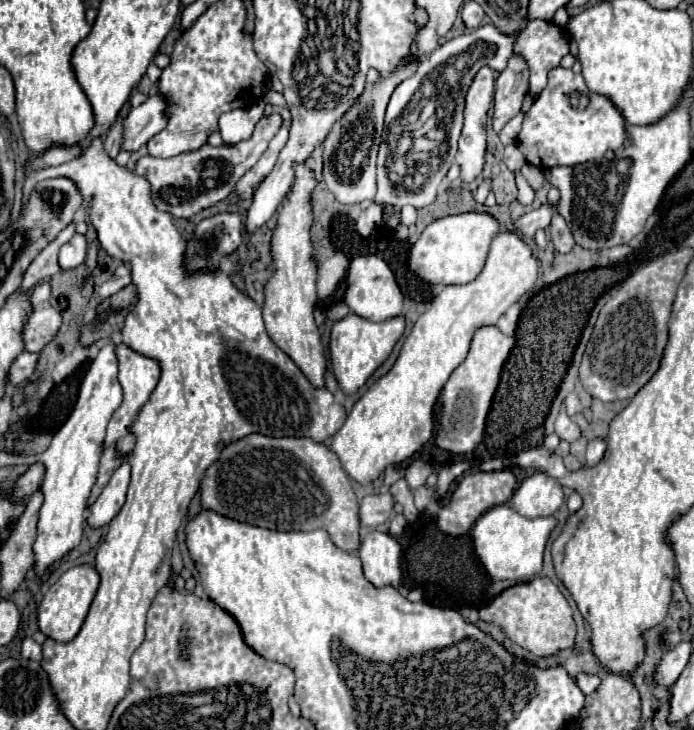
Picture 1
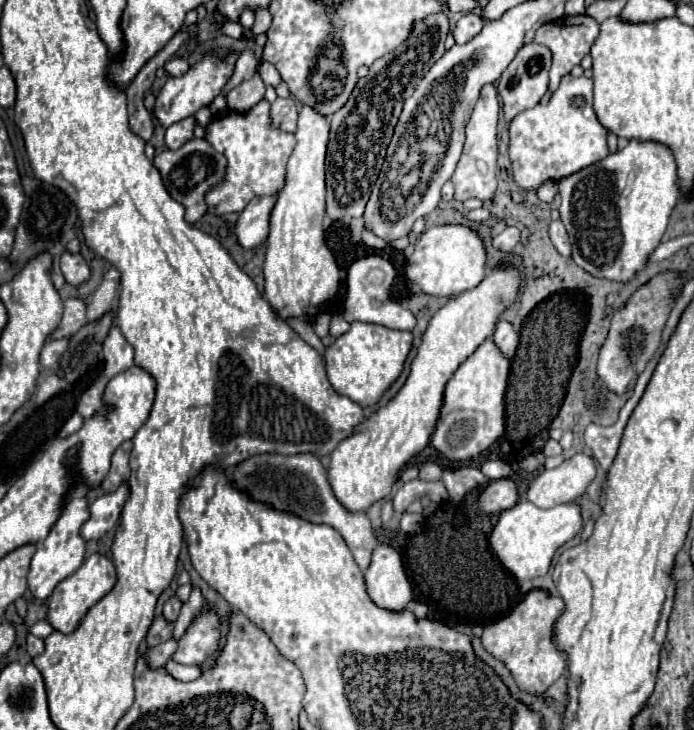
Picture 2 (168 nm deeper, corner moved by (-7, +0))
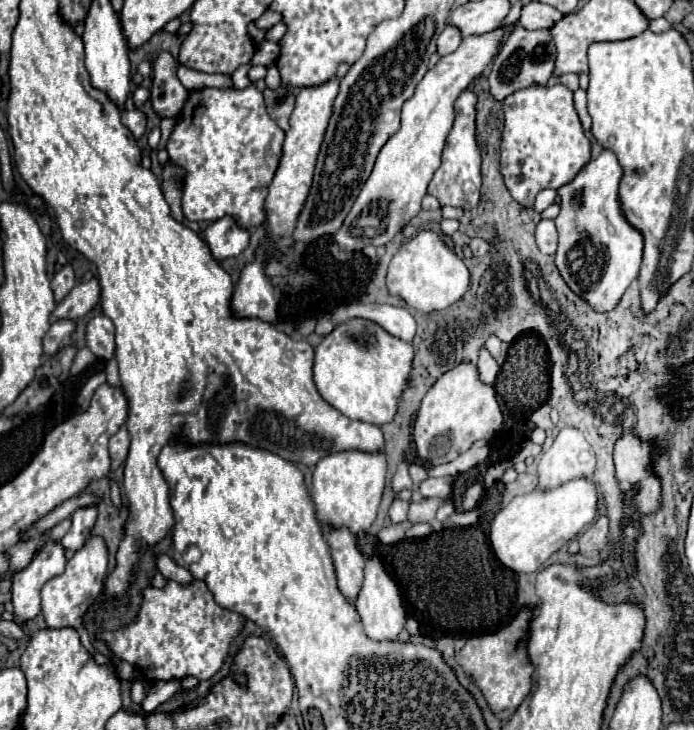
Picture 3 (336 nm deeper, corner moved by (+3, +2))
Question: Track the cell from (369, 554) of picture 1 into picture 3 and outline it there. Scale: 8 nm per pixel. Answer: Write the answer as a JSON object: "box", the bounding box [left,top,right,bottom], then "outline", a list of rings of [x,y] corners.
{"box":[355,557,405,641],"outline":[[[377,557],[369,559],[365,565],[365,581],[363,581],[363,589],[355,601],[355,609],[361,617],[363,629],[365,629],[369,639],[373,639],[373,641],[397,641],[397,637],[405,625],[405,611],[401,605],[397,585],[385,573],[385,569],[381,567],[381,561]]]}

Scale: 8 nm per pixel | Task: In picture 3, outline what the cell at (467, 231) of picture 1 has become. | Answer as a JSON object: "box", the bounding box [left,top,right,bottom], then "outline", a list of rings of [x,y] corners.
{"box":[387,231,469,313],"outline":[[[419,231],[409,239],[389,263],[387,289],[391,295],[401,297],[409,307],[431,313],[443,311],[457,303],[469,287],[469,271],[465,263],[441,241],[433,231]]]}

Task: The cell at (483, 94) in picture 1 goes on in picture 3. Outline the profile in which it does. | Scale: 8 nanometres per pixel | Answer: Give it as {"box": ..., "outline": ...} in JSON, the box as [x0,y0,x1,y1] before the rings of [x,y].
{"box":[427,89,481,211],"outline":[[[469,89],[457,97],[455,123],[445,141],[445,151],[441,155],[443,161],[427,187],[427,193],[437,197],[441,205],[459,207],[463,211],[469,211],[479,203],[479,189],[481,189],[481,151],[475,139],[475,103],[477,95]]]}

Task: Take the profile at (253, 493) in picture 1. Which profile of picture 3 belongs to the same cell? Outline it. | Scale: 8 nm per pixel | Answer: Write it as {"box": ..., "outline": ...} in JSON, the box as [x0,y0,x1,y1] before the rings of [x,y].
{"box":[325,529,365,603],"outline":[[[333,529],[325,535],[325,541],[331,549],[335,573],[337,573],[337,587],[349,603],[355,603],[361,583],[363,583],[363,567],[365,559],[355,545],[355,537],[349,529]]]}

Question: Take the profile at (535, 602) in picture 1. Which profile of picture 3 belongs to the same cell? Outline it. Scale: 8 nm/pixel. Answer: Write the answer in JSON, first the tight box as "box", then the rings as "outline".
{"box":[455,609,535,713],"outline":[[[523,609],[499,633],[467,639],[465,647],[455,655],[459,667],[477,683],[493,713],[517,709],[519,703],[531,693],[531,681],[535,669],[527,659],[527,651],[525,651],[529,621],[531,621],[531,609]]]}

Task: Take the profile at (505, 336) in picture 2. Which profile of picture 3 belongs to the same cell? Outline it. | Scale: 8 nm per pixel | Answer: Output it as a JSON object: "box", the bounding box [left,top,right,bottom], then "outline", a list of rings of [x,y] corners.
{"box":[477,349,499,385],"outline":[[[487,349],[481,351],[479,363],[477,363],[477,371],[479,371],[481,383],[485,383],[485,385],[493,385],[495,383],[495,377],[499,373],[499,365],[495,363],[495,359],[489,355]]]}

